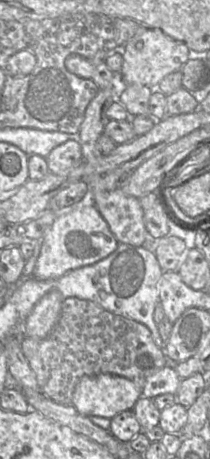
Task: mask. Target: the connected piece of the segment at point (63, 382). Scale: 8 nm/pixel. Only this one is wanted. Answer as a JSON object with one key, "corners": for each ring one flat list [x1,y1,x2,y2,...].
{"corners":[[76,297,64,299,58,321,46,338,22,337,20,346,36,375,39,391,61,405,72,404,74,389,84,376,100,374,121,376,131,380,142,390,146,379,166,366,163,350,156,346,150,330,144,324,107,311,93,301]]}

